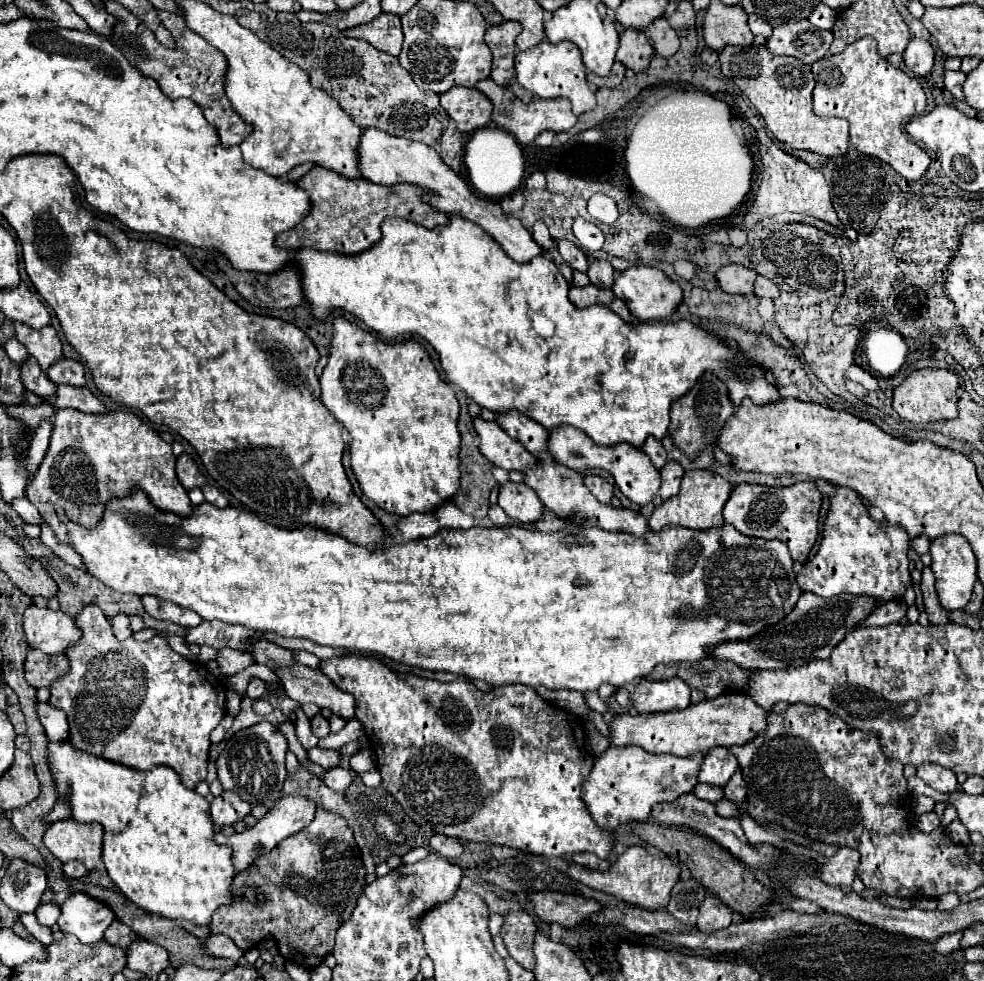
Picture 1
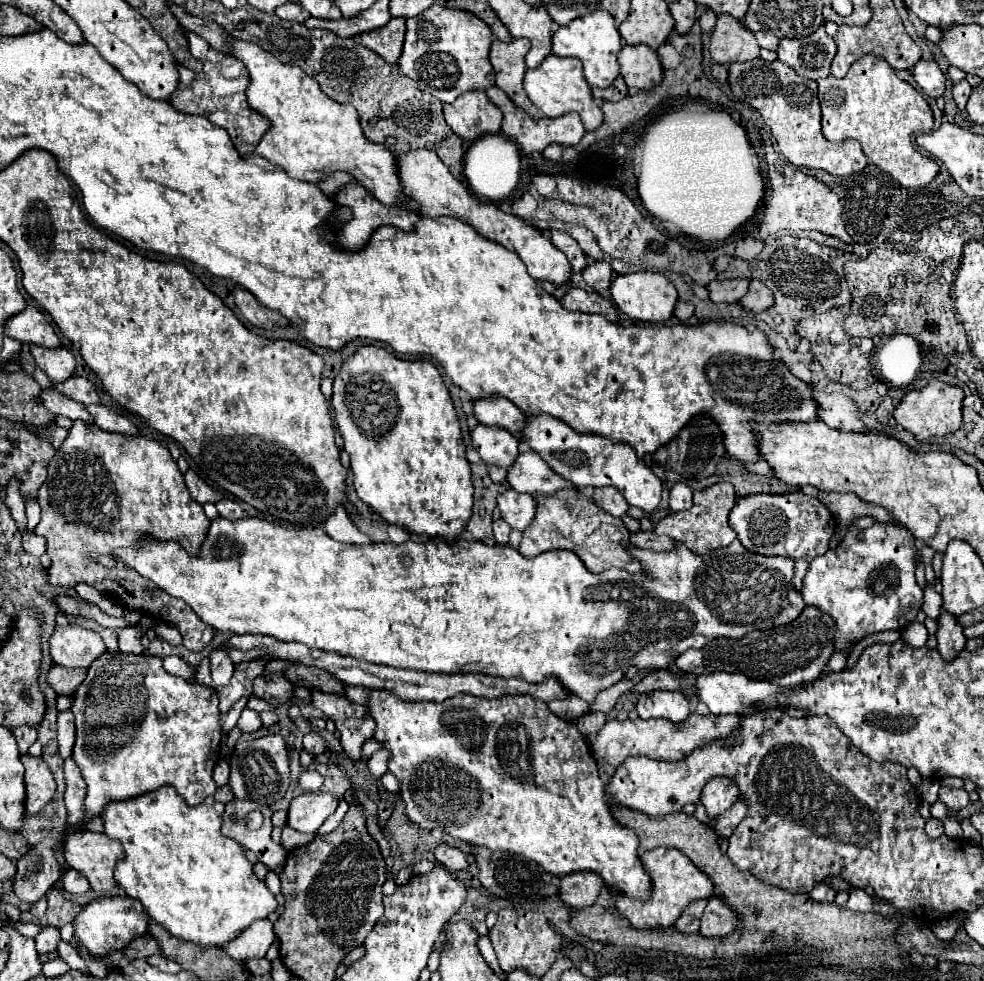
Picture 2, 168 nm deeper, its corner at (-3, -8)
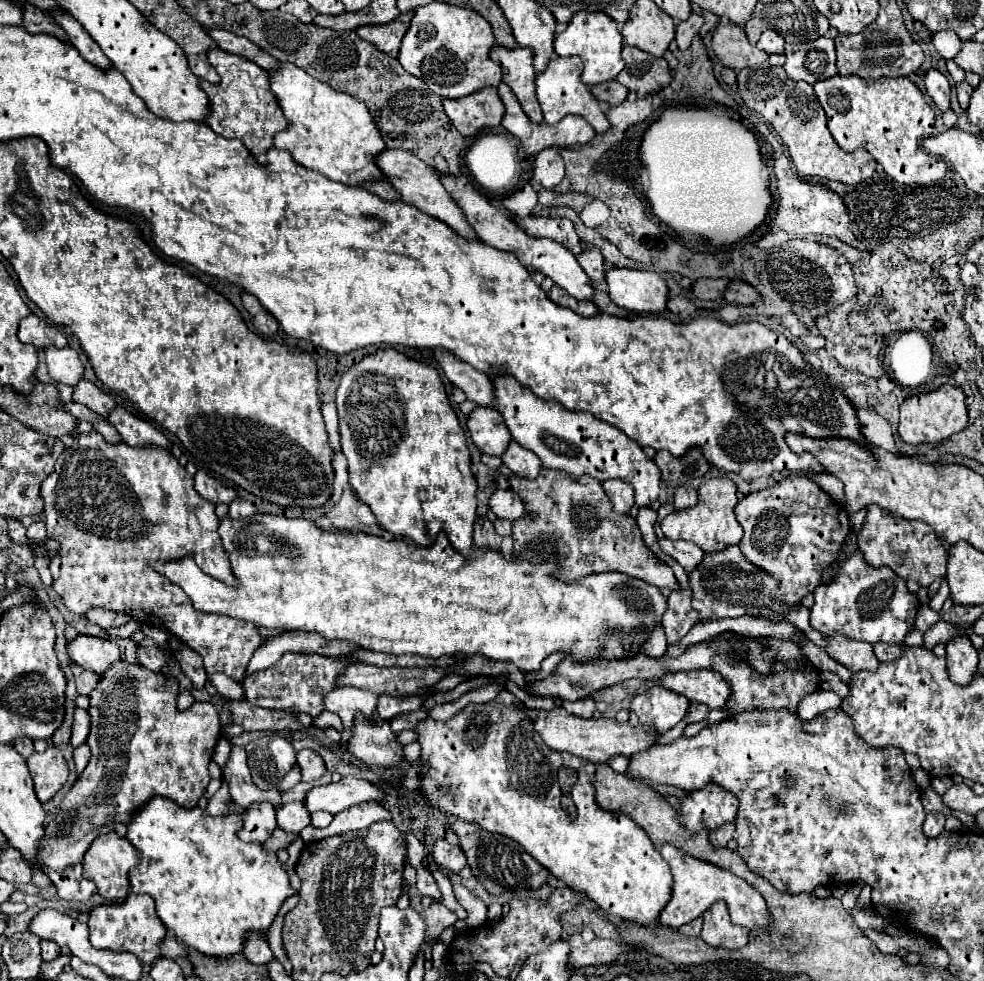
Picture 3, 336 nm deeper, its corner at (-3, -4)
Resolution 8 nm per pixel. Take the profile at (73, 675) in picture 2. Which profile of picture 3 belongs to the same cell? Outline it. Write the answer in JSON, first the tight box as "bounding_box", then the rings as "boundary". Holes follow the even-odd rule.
{"bounding_box":[71,664,99,696],"boundary":[[[71,664],[71,672],[73,672],[73,676],[75,676],[77,692],[83,694],[83,696],[89,696],[91,688],[95,688],[99,676],[97,676],[95,672],[91,672],[91,670],[85,670],[85,668],[77,666],[77,664]]]}

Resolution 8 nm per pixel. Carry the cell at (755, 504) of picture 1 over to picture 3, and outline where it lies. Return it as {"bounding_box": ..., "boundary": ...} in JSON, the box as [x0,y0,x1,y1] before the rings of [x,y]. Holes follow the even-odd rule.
{"bounding_box":[735,474,849,604],"boundary":[[[793,474],[775,486],[747,494],[737,506],[735,516],[745,530],[739,548],[759,568],[771,572],[779,582],[779,600],[789,604],[815,590],[821,580],[821,568],[835,562],[837,552],[849,534],[849,516],[841,504],[825,494],[805,476]]]}

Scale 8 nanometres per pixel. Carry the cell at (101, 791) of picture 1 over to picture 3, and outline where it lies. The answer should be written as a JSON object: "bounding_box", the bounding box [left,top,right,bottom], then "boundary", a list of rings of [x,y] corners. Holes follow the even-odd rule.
{"bounding_box":[127,796,295,958],"boundary":[[[153,796],[145,806],[131,812],[127,822],[127,840],[141,854],[139,866],[129,872],[129,884],[135,894],[149,894],[155,900],[157,916],[175,932],[187,946],[207,954],[225,958],[241,952],[247,930],[267,930],[279,912],[283,900],[295,890],[289,886],[289,876],[283,872],[275,854],[267,854],[261,844],[247,844],[237,838],[239,814],[215,818],[205,814],[199,806],[179,808],[179,804]]]}

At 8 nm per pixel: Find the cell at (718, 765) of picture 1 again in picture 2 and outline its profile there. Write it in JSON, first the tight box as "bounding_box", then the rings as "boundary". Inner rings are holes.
{"bounding_box":[701,778,739,818],"boundary":[[[713,778],[705,784],[701,792],[701,802],[709,818],[717,818],[727,812],[739,798],[739,790],[729,778]]]}

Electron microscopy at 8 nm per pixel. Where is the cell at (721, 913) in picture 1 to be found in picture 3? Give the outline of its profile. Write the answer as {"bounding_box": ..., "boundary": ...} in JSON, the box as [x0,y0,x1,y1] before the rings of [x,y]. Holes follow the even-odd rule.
{"bounding_box":[701,900,749,948],"boundary":[[[717,900],[705,914],[703,914],[703,930],[701,938],[709,946],[719,948],[743,948],[749,940],[749,930],[731,924],[729,908],[723,900]]]}

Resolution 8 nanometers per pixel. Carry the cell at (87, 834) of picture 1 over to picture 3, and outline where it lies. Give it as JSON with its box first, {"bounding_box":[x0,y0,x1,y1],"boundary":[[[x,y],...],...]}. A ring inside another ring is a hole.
{"bounding_box":[83,832,139,900],"boundary":[[[115,832],[99,836],[95,842],[91,842],[91,848],[87,850],[83,858],[83,878],[91,880],[97,886],[97,892],[107,900],[123,900],[129,892],[129,880],[127,872],[139,864],[139,852],[129,844],[129,840],[117,836]]]}

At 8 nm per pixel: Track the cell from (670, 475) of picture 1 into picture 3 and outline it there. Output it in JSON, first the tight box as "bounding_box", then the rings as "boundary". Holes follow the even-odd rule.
{"bounding_box":[673,486,697,510],"boundary":[[[685,486],[675,488],[675,494],[673,494],[675,510],[683,510],[687,506],[693,506],[695,502],[697,502],[697,490],[695,488],[685,488]]]}

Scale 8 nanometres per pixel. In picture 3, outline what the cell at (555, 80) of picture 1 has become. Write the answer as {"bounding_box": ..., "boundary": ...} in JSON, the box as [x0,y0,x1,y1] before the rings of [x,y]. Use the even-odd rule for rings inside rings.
{"bounding_box":[535,56,609,132],"boundary":[[[553,56],[549,60],[547,70],[541,72],[541,74],[537,74],[537,78],[535,78],[537,100],[541,104],[545,122],[547,124],[557,124],[563,116],[577,114],[577,116],[583,116],[595,128],[595,132],[605,132],[609,128],[609,120],[599,110],[597,98],[581,82],[581,70],[583,70],[583,64],[581,64],[581,58],[579,56]]]}

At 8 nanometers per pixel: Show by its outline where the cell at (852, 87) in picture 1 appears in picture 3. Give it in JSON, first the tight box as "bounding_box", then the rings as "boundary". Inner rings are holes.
{"bounding_box":[813,74,947,186],"boundary":[[[837,74],[815,82],[813,88],[827,114],[829,132],[841,150],[851,152],[857,146],[867,148],[899,184],[927,186],[947,174],[947,164],[937,156],[927,156],[919,144],[919,140],[933,134],[935,112],[909,78],[877,78],[869,84],[859,76],[845,78]]]}

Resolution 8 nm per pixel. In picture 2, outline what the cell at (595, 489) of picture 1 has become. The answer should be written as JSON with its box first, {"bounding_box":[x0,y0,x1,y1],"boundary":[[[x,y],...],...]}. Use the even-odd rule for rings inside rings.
{"bounding_box":[593,486,629,516],"boundary":[[[605,486],[605,488],[595,488],[593,490],[593,500],[599,508],[609,512],[611,516],[623,516],[629,508],[625,496],[615,488],[615,486]]]}

